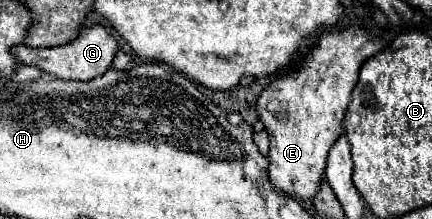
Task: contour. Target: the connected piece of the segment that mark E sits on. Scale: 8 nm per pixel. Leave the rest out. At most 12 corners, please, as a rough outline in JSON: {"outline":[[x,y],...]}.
{"outline":[[323,33],[257,99],[269,181],[313,201],[359,69],[387,39]]}

